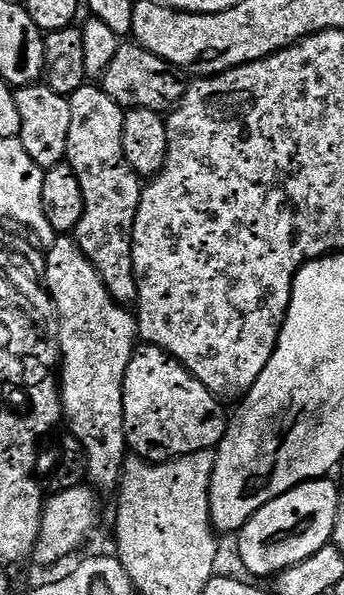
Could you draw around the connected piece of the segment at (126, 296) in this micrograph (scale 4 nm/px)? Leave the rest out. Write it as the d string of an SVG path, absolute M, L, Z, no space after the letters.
M87 85L69 96L72 121L68 129L66 159L84 193L84 217L72 233L79 249L97 269L115 303L130 305L138 298L132 249L134 218L144 190L140 176L130 165L122 144L124 109L101 86Z

